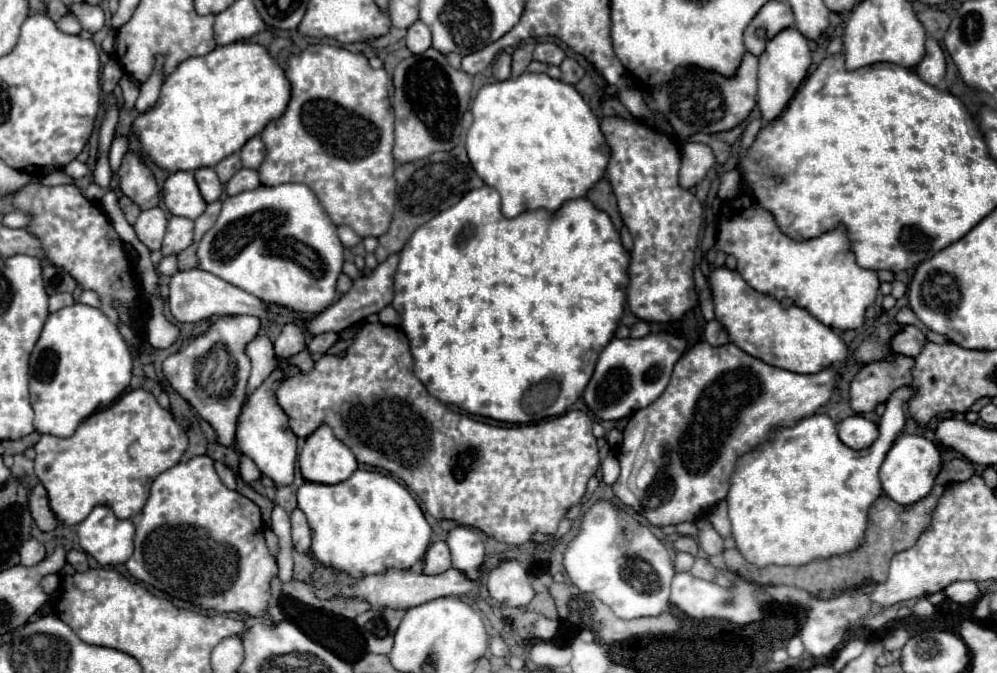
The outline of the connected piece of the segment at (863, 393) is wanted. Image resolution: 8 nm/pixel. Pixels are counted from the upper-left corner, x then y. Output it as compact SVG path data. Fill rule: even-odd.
M897 356L893 362L869 362L865 364L851 382L851 408L857 414L875 410L877 404L887 402L887 398L897 388L909 385L913 358Z

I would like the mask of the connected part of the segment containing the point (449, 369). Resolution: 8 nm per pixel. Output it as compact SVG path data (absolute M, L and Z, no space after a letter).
M483 186L473 192L467 192L455 206L443 210L441 214L425 222L421 228L417 228L417 232L413 232L413 236L409 238L399 256L401 260L395 274L395 298L391 306L399 312L401 328L409 338L409 348L413 356L413 374L425 384L429 394L437 396L443 404L453 404L467 410L469 414L487 416L501 422L531 424L535 420L545 420L555 414L557 416L563 414L585 390L585 384L593 374L593 368L587 368L587 364L595 366L601 348L605 348L605 344L609 344L609 340L615 336L625 306L625 288L629 282L627 276L629 254L621 246L621 238L613 228L609 216L601 210L595 210L587 198L569 200L555 214L549 214L545 210L533 210L523 212L521 216L509 220L501 214L501 198L497 190Z

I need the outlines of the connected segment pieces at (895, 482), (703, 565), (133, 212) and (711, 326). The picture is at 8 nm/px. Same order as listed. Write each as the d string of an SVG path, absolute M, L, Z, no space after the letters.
M901 434L895 440L893 448L887 452L885 462L879 470L879 478L883 484L883 492L891 500L895 500L901 506L911 506L911 504L923 500L931 492L939 472L941 472L941 454L937 450L937 446L923 436Z
M695 558L691 574L697 578L703 578L703 580L713 580L717 574L717 568L707 558Z
M121 196L121 198L119 198L119 206L121 206L127 222L129 222L129 224L135 224L135 220L137 220L137 216L139 216L139 212L141 212L141 210L137 208L137 204L133 204L127 196Z
M717 320L707 322L703 338L705 338L705 342L707 342L707 344L711 344L711 346L721 346L721 344L725 344L725 342L729 340L729 338L727 338L725 328L721 328L721 324L719 324Z

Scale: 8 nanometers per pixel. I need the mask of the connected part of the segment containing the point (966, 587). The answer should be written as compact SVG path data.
M953 582L945 588L945 594L957 604L973 604L981 598L981 592L977 590L975 582Z

